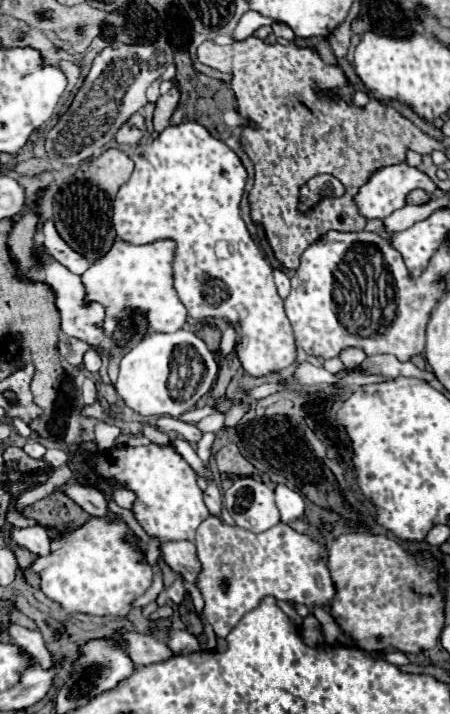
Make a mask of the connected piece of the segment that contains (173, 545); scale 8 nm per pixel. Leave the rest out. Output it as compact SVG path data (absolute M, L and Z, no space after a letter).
M168 541L162 543L164 561L186 581L194 583L200 575L200 561L196 557L196 545L192 541Z

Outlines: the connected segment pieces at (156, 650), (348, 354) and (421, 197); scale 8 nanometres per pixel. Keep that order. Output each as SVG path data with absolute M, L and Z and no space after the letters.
M124 631L124 643L130 659L136 665L148 665L164 659L164 645L154 637L148 637L136 631Z
M344 349L344 353L340 353L340 361L344 363L346 369L358 369L364 357L366 355L362 353L362 349Z
M414 189L412 193L408 193L406 203L408 203L408 205L424 205L424 203L428 203L430 199L432 199L432 195L426 193L424 189Z

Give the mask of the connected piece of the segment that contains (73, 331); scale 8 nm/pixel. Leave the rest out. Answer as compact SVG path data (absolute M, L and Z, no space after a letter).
M38 255L38 259L42 261L42 267L46 271L46 283L54 289L56 293L56 307L60 311L62 317L62 331L68 337L76 337L80 341L86 341L92 347L100 347L104 341L104 307L102 305L84 305L84 283L80 279L80 275L70 273L64 265L60 265L58 261L50 261L48 255Z

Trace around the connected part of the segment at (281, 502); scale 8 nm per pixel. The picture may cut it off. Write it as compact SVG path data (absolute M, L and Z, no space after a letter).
M278 485L276 487L276 505L280 509L280 517L284 523L296 521L304 515L304 499L298 491L286 487L286 485Z

